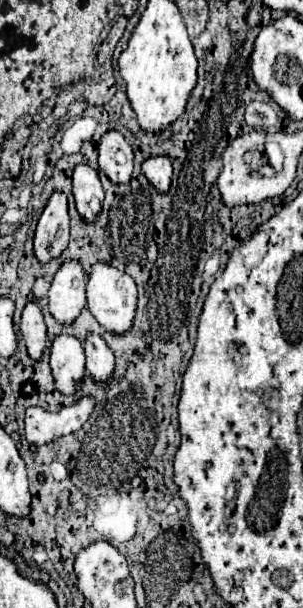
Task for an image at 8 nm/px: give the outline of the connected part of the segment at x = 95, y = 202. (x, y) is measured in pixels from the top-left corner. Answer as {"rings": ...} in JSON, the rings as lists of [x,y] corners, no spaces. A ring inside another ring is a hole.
{"rings":[[[77,165],[73,171],[73,197],[77,211],[85,221],[95,221],[101,203],[103,203],[103,187],[99,181],[97,169],[91,165]]]}

